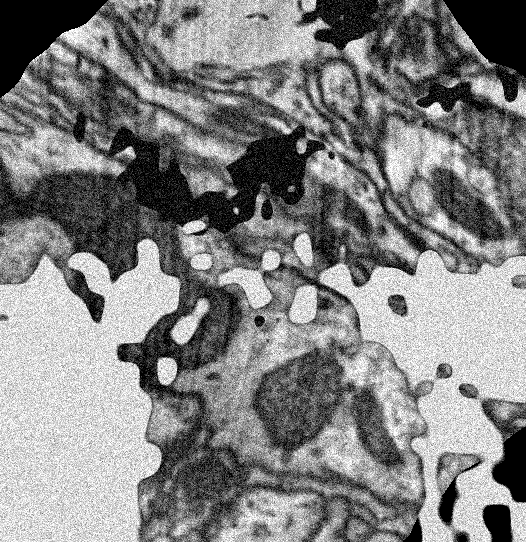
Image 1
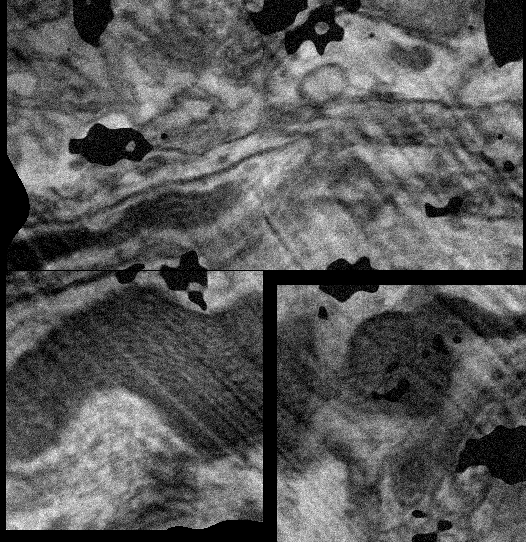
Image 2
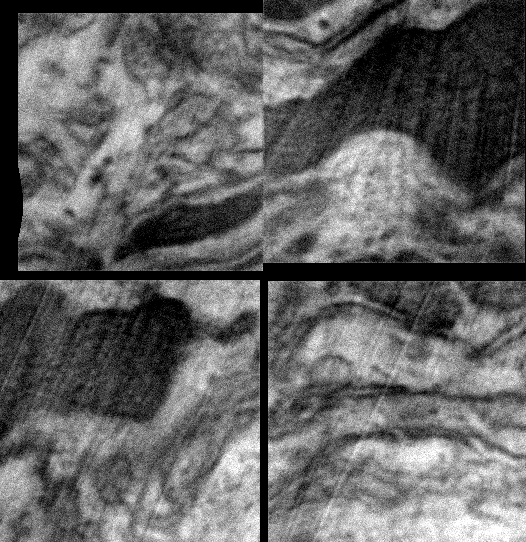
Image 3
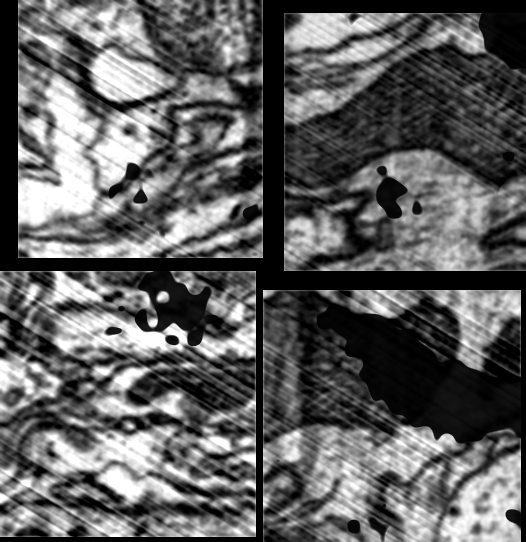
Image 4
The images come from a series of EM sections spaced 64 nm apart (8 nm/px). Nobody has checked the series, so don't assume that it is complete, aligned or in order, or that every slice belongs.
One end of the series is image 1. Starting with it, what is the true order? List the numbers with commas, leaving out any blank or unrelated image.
1, 2, 3, 4

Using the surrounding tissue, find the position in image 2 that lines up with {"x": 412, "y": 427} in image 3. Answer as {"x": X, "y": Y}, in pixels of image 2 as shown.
{"x": 400, "y": 135}

